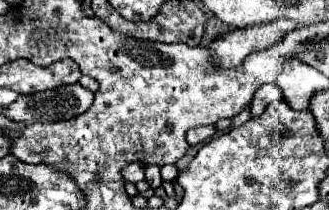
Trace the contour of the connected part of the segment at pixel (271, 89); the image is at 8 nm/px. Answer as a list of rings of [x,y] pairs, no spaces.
[[[263,85],[257,93],[255,93],[255,97],[253,97],[253,101],[251,101],[251,117],[255,119],[255,117],[259,117],[261,113],[263,113],[263,109],[269,105],[269,103],[273,103],[273,101],[277,101],[277,99],[281,99],[281,95],[283,95],[283,91],[279,89],[279,85]]]

